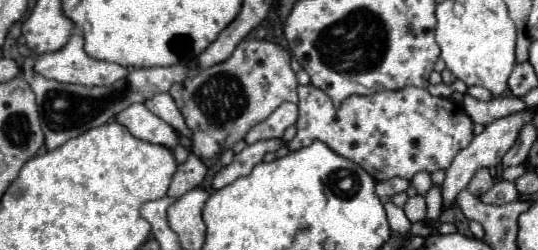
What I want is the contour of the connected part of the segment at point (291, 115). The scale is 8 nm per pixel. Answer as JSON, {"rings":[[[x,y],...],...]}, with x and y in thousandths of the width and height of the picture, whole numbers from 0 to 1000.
{"rings":[[[526,408],[496,480],[467,512],[455,544],[459,576],[470,576],[478,560],[496,560],[496,552],[522,552],[526,528],[552,488],[552,424],[541,408]]]}

